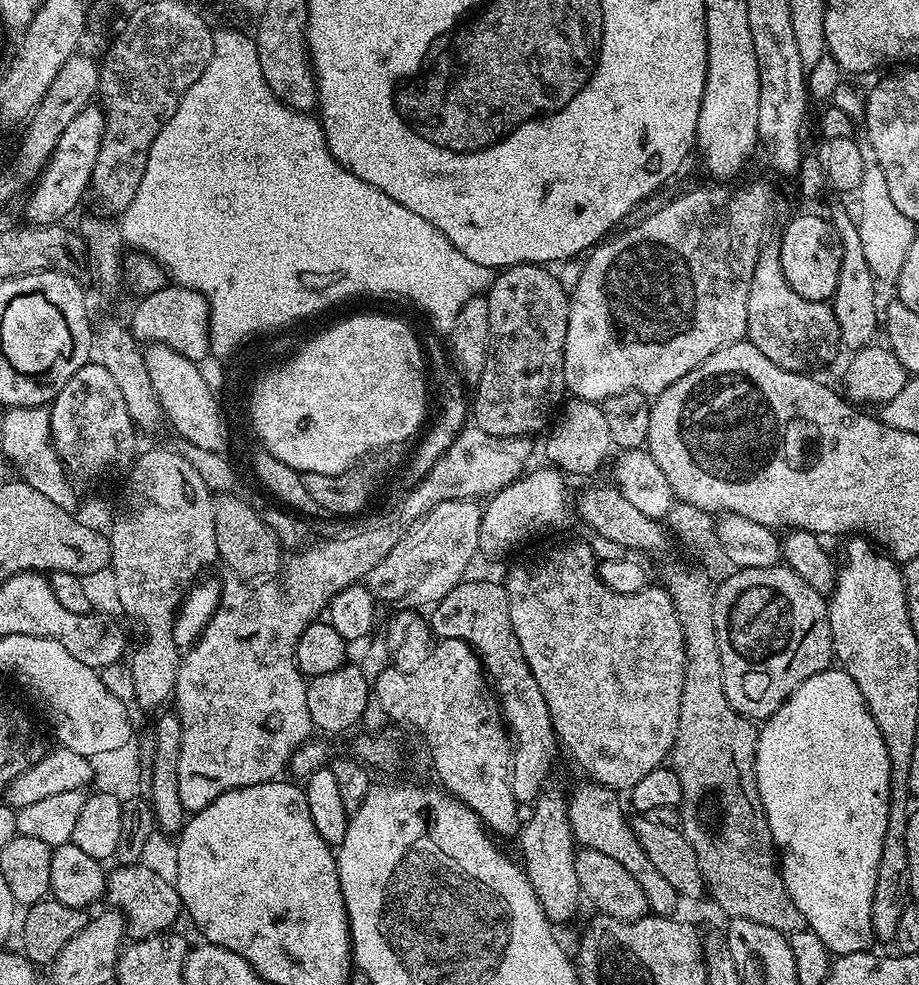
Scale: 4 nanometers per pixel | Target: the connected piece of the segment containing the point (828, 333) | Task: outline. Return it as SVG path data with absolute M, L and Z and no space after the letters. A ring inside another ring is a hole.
M776 242L765 243L758 254L746 302L746 326L746 339L758 346L774 366L785 368L787 372L807 373L811 364L830 359L841 343L839 324L831 303L802 298L802 294L786 282L786 274L782 274L780 245Z

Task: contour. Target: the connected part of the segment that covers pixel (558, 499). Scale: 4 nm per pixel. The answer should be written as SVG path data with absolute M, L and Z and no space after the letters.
M533 467L527 475L519 480L515 480L514 483L506 486L500 492L495 493L483 505L480 513L482 526L478 530L478 546L483 555L504 556L511 548L516 548L519 544L526 543L531 536L536 536L539 532L546 531L547 528L560 528L567 522L568 512L570 516L570 496L568 500L568 488L564 485L564 480L566 480L565 473L557 467L545 467L536 469Z

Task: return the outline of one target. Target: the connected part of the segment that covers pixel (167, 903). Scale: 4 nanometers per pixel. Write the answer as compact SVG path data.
M147 863L121 864L113 867L106 876L106 900L113 909L124 915L126 932L132 940L145 940L167 932L179 916L182 916L180 895L175 883L160 872L147 868Z

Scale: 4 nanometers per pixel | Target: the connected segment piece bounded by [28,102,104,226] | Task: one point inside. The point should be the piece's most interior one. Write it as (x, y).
(68, 173)

